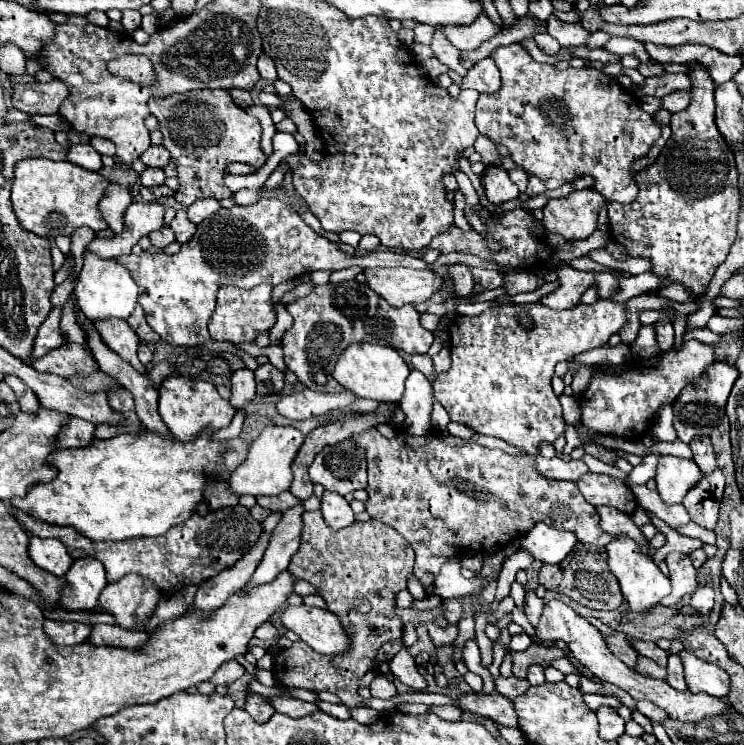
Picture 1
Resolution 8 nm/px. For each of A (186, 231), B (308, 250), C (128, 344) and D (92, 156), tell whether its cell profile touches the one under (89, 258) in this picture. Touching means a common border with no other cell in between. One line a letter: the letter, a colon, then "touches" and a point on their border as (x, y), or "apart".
A: apart
B: touches (132, 277)
C: touches (111, 316)
D: apart

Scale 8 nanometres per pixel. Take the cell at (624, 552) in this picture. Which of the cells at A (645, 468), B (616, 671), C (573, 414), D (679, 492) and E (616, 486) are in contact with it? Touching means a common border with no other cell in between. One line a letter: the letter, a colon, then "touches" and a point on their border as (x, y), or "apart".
A: apart
B: apart
C: apart
D: apart
E: apart

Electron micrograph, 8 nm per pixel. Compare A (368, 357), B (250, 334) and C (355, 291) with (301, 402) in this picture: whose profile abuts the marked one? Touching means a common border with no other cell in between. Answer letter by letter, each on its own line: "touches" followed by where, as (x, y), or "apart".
A: touches (351, 391)
B: apart
C: touches (324, 392)

